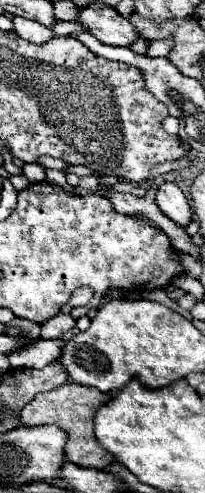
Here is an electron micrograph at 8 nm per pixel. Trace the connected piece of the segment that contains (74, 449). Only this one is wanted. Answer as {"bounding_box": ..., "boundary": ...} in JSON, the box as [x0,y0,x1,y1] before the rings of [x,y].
{"bounding_box":[20,384,114,470],"boundary":[[[62,384],[56,390],[36,394],[34,400],[22,408],[20,420],[24,426],[54,424],[54,426],[66,430],[68,432],[68,442],[66,442],[66,450],[64,450],[66,460],[86,466],[86,468],[92,466],[92,468],[104,470],[114,460],[114,456],[110,452],[106,452],[98,442],[94,442],[94,412],[96,412],[96,408],[106,404],[110,398],[112,398],[112,394],[104,394],[96,388],[88,388],[88,386],[80,386],[80,384]]]}

